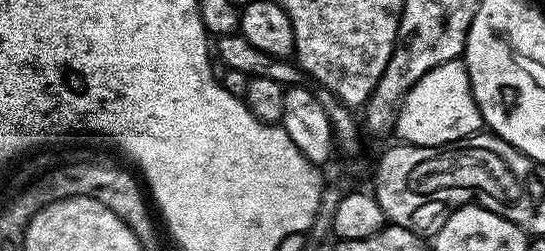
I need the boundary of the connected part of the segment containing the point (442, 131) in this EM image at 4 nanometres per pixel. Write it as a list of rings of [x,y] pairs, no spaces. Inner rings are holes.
[[[458,60],[439,64],[439,68],[431,68],[427,76],[423,76],[414,86],[406,92],[396,112],[395,134],[401,138],[402,143],[410,146],[452,146],[469,138],[482,129],[481,113],[477,107],[477,101],[473,95],[473,89],[469,83],[469,73],[464,61]]]

